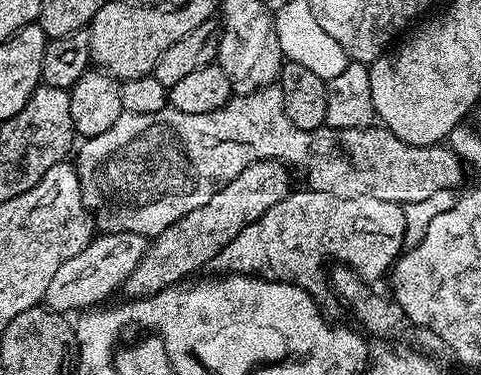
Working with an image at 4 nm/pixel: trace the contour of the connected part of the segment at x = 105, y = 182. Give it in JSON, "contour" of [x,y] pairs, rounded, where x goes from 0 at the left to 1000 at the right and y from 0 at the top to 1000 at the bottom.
{"contour":[[[576,227],[545,232],[541,240],[526,243],[514,253],[486,253],[457,291],[449,291],[441,301],[372,307],[360,291],[347,291],[333,301],[256,301],[241,323],[241,333],[231,333],[220,352],[208,355],[189,371],[170,371],[160,403],[158,443],[162,448],[166,504],[170,507],[170,523],[179,531],[179,555],[187,560],[198,608],[218,624],[291,621],[306,632],[341,621],[341,611],[349,611],[349,600],[374,589],[374,579],[383,579],[383,568],[399,568],[399,557],[416,557],[416,547],[430,544],[459,499],[474,493],[474,483],[499,472],[499,461],[507,461],[507,451],[516,451],[526,435],[549,429],[551,424],[574,424],[580,435],[601,440],[613,459],[630,456],[636,464],[634,496],[642,507],[672,509],[690,523],[692,531],[782,525],[782,536],[807,536],[830,547],[881,536],[888,525],[898,525],[898,515],[952,504],[952,496],[960,488],[960,451],[965,453],[963,429],[954,424],[952,413],[933,389],[875,392],[873,387],[848,387],[840,376],[832,376],[832,365],[823,365],[809,344],[792,333],[771,333],[748,344],[715,344],[713,349],[696,349],[680,336],[659,339],[647,349],[615,344],[615,333],[607,333],[607,323],[599,323],[599,301],[590,301],[590,248],[584,232]]]}

